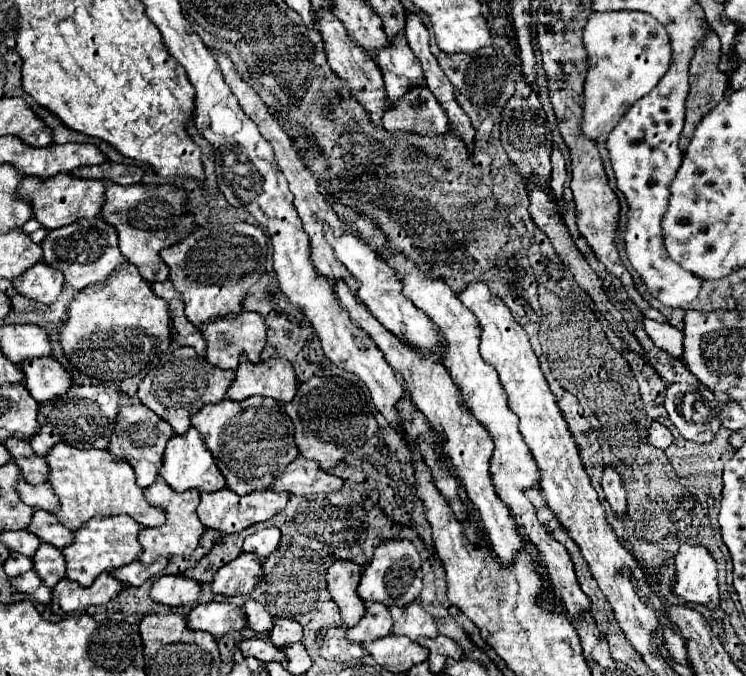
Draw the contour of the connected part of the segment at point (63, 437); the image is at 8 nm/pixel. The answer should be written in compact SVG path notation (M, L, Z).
M72 386L64 396L40 404L40 432L30 440L36 454L46 456L54 444L66 442L76 448L108 448L118 416L118 392L106 386Z

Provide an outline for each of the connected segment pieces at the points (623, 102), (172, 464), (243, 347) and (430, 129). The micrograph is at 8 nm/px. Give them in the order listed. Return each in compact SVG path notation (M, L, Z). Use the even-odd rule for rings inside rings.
M644 12L592 14L584 28L584 46L588 52L588 74L584 84L582 130L590 140L600 140L606 138L626 110L648 94L668 72L672 46L666 28Z
M190 428L188 434L174 436L168 442L166 452L164 452L164 464L160 468L160 476L176 492L184 492L188 488L196 488L200 492L216 492L220 488L226 488L224 476L220 474L220 470L218 470L218 466L212 458L212 452L206 448L206 444L202 440L202 434L194 428Z
M238 312L238 314L228 314L228 316L220 318L218 322L220 322L218 328L216 328L216 320L208 320L200 326L200 330L206 338L206 344L208 344L206 360L210 364L224 368L224 370L236 370L240 354L244 354L244 352L248 354L248 358L252 362L260 360L260 354L266 348L266 328L268 328L262 314L258 314L258 312ZM216 330L220 332L220 336L216 336Z
M426 84L410 88L398 100L388 98L382 124L388 132L402 130L430 136L448 132L448 116Z

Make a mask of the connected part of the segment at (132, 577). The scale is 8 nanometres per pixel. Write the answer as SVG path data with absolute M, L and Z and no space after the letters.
M156 558L152 564L140 564L140 560L136 560L130 562L128 566L120 566L120 570L112 572L112 576L124 582L126 586L140 586L148 580L158 578L166 566L168 566L168 558Z

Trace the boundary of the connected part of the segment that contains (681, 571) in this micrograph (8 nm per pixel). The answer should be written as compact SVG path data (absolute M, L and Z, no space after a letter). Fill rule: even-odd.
M682 544L676 558L676 586L674 594L678 594L684 602L694 602L694 604L704 604L708 608L718 606L718 568L714 556L708 552L704 544Z

